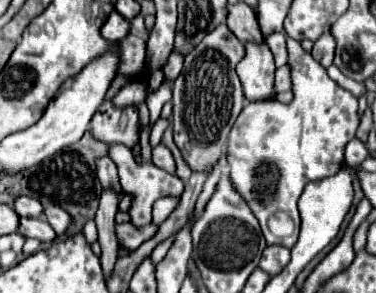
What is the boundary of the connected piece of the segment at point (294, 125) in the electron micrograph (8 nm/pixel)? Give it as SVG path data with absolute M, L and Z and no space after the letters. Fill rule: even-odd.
M286 37L286 49L288 49L288 67L290 67L294 99L288 105L282 106L271 106L267 104L267 100L248 102L230 131L228 165L230 165L230 179L234 187L240 191L240 195L246 199L256 219L260 221L266 243L286 245L290 249L299 236L301 220L296 203L302 195L302 189L306 187L306 183L336 175L342 169L344 147L354 137L360 123L360 115L358 115L358 99L350 91L342 89L336 81L332 81L326 75L326 69L322 69L322 65L316 63L312 55L300 47L298 41ZM275 214L289 216L292 219L295 228L290 236L277 236L270 231L268 221Z

